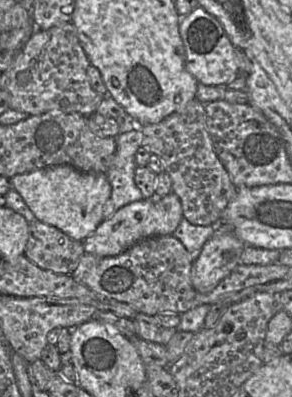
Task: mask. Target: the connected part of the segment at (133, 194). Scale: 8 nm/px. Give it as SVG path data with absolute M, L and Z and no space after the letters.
M123 130L115 136L116 150L106 172L111 194L103 208L104 219L110 218L121 207L144 197L135 184L135 154L142 145L142 131Z

